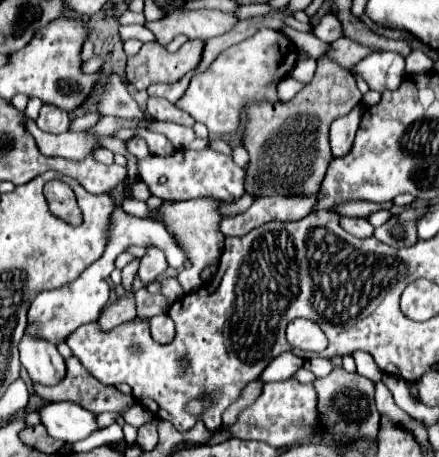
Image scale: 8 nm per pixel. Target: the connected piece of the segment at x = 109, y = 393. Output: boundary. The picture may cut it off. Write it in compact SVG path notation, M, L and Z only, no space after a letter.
M70 357L66 361L66 369L68 373L58 385L54 387L34 385L36 393L46 401L78 403L80 407L92 411L94 415L108 411L122 413L122 409L126 409L134 401L132 395L124 395L116 387L104 385L92 375L88 375L88 371L84 371L84 367L80 365L80 361L76 361L76 357Z

